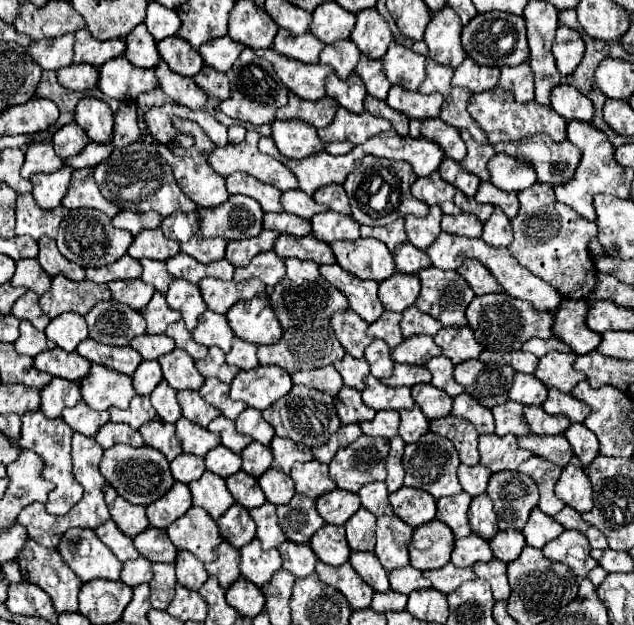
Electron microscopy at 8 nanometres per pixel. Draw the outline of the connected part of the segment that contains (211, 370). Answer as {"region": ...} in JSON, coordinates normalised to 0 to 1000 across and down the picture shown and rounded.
{"region":[[[330,555],[326,571],[311,578],[308,587],[320,603],[342,603],[352,613],[364,613],[368,603],[374,600],[374,594],[377,594],[374,587],[368,587],[355,578],[355,565],[345,555]]]}

